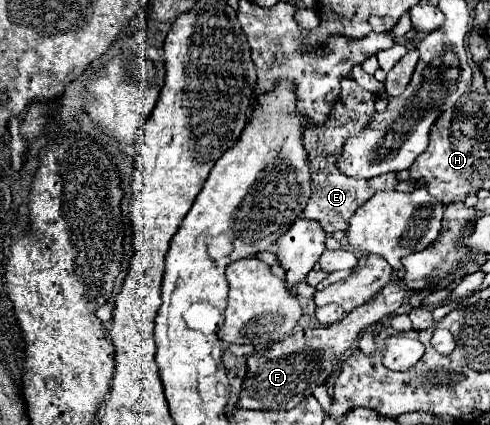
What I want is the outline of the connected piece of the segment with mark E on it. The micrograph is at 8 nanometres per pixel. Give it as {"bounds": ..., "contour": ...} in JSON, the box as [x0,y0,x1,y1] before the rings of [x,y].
{"bounds":[303,77,397,233],"contour":[[[349,77],[341,85],[341,99],[335,103],[329,119],[325,121],[323,127],[307,127],[303,131],[303,147],[307,151],[307,161],[309,161],[309,171],[311,171],[311,199],[303,209],[303,217],[317,221],[325,233],[335,233],[335,231],[345,231],[349,225],[349,217],[359,209],[367,199],[371,199],[377,191],[393,191],[397,187],[395,175],[381,175],[377,179],[349,179],[345,175],[339,175],[335,169],[337,155],[341,155],[341,147],[349,135],[355,135],[369,123],[371,115],[375,113],[375,101],[377,97],[369,91],[363,91],[357,87],[357,83]]]}

